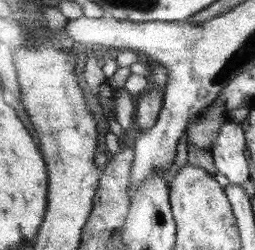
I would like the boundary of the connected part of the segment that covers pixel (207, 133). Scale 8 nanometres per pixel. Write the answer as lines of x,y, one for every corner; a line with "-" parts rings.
221,103
211,104
211,107
212,109
208,109
202,117
198,118
196,125
188,127
186,131
187,143
204,151
211,151
220,128
229,121
228,114

